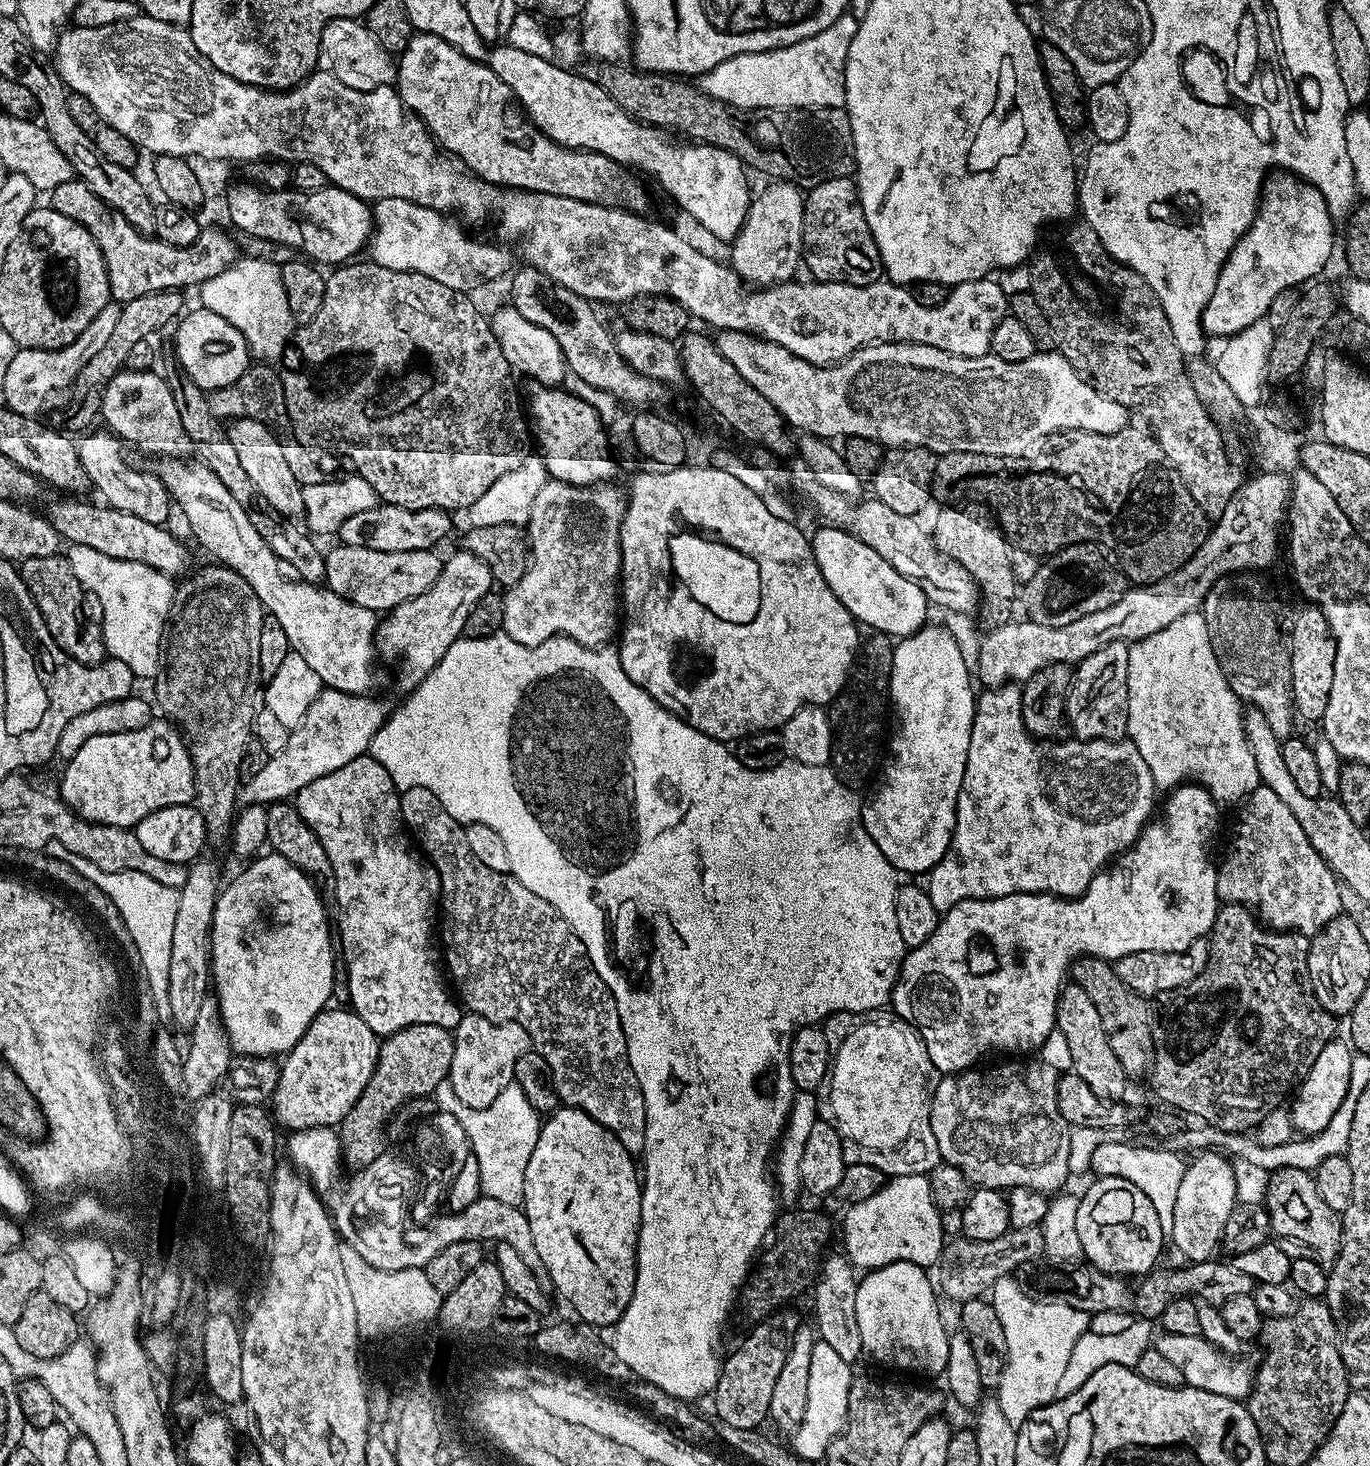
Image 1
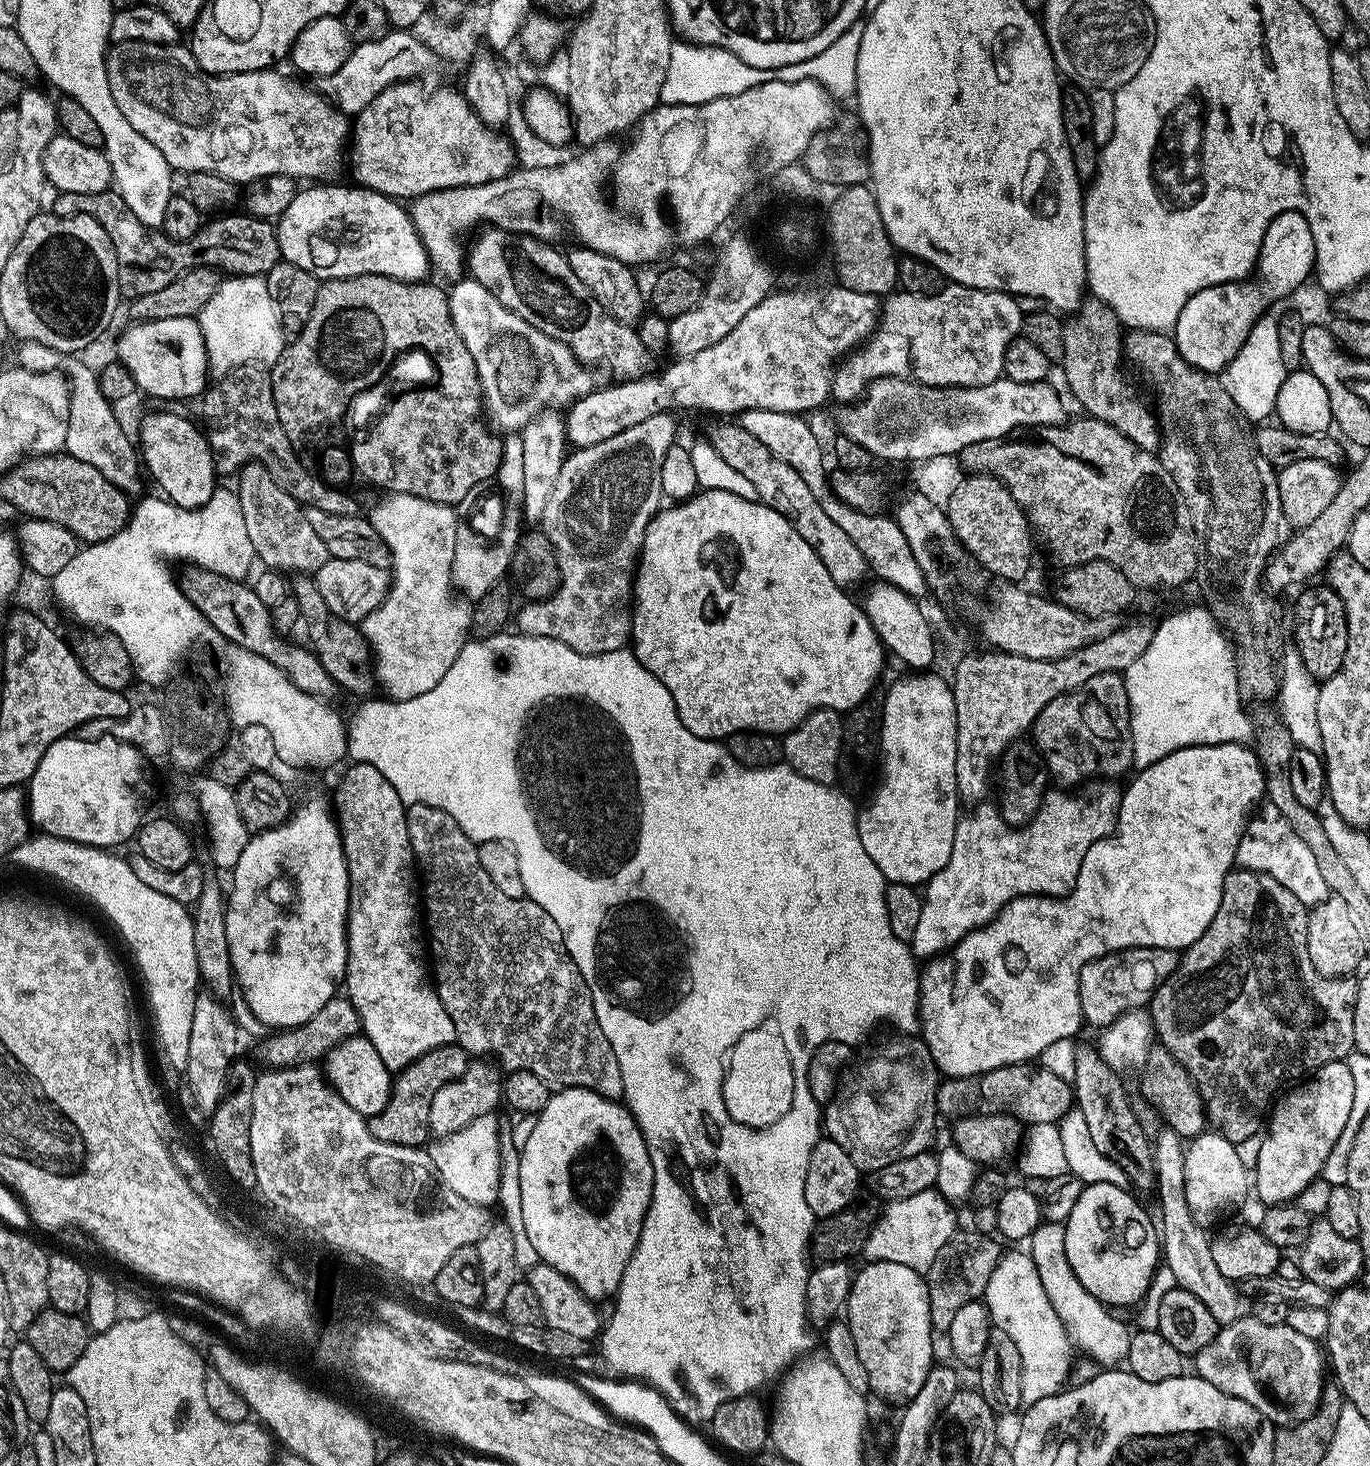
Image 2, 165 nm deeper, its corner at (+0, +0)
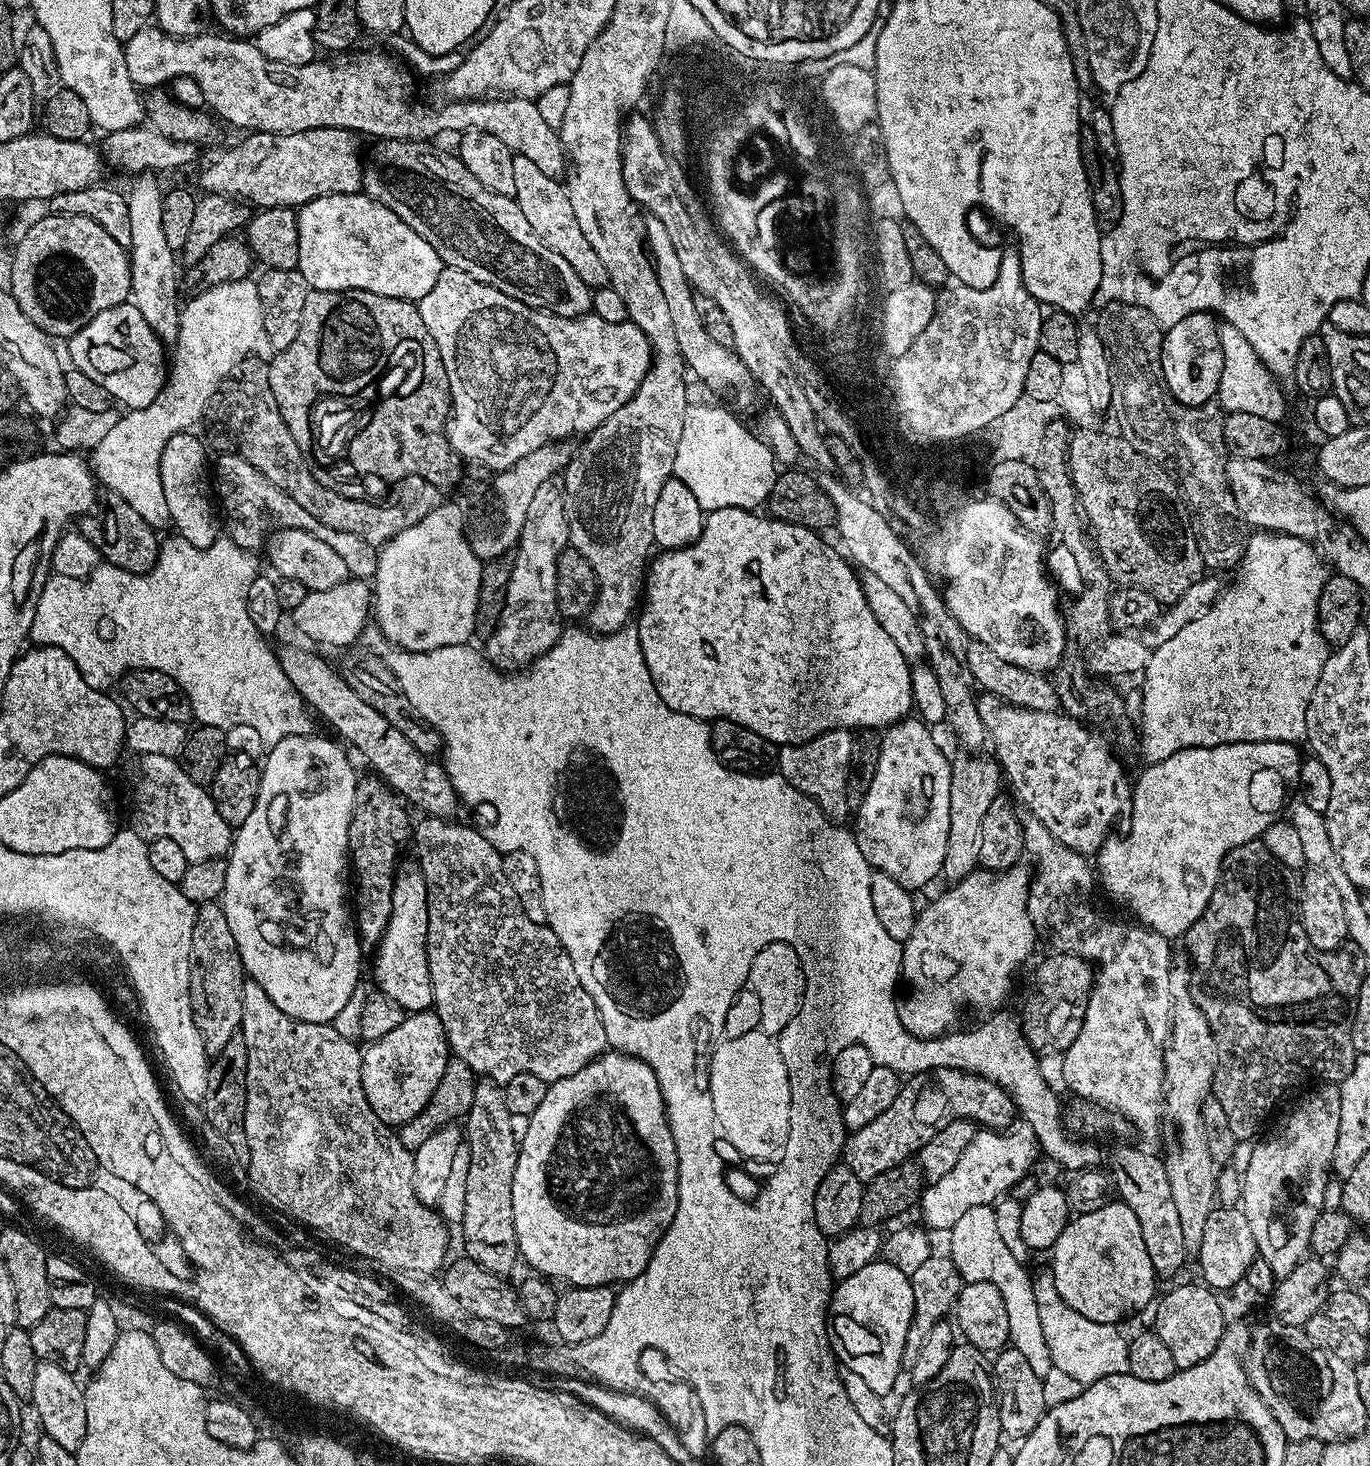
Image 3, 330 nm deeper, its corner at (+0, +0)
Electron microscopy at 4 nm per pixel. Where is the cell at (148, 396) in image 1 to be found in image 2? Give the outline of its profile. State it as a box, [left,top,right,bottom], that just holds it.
[138,412,218,510]

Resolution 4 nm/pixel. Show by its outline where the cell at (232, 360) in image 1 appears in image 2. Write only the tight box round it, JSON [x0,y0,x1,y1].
[115,316,210,400]

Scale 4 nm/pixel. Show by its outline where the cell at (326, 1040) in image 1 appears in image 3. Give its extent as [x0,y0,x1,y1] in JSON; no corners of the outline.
[360,1011,449,1126]

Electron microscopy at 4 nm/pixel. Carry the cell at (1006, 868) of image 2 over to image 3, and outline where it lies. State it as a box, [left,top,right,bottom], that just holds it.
[896,866,1038,1036]

